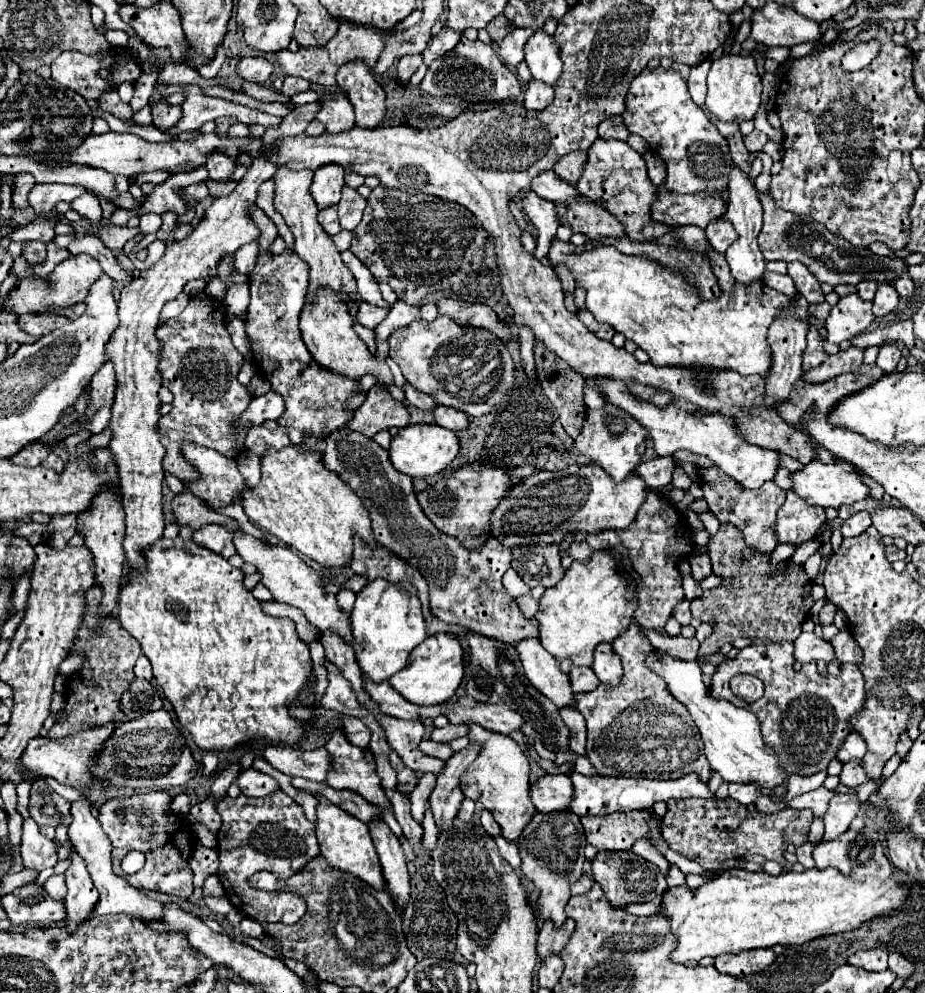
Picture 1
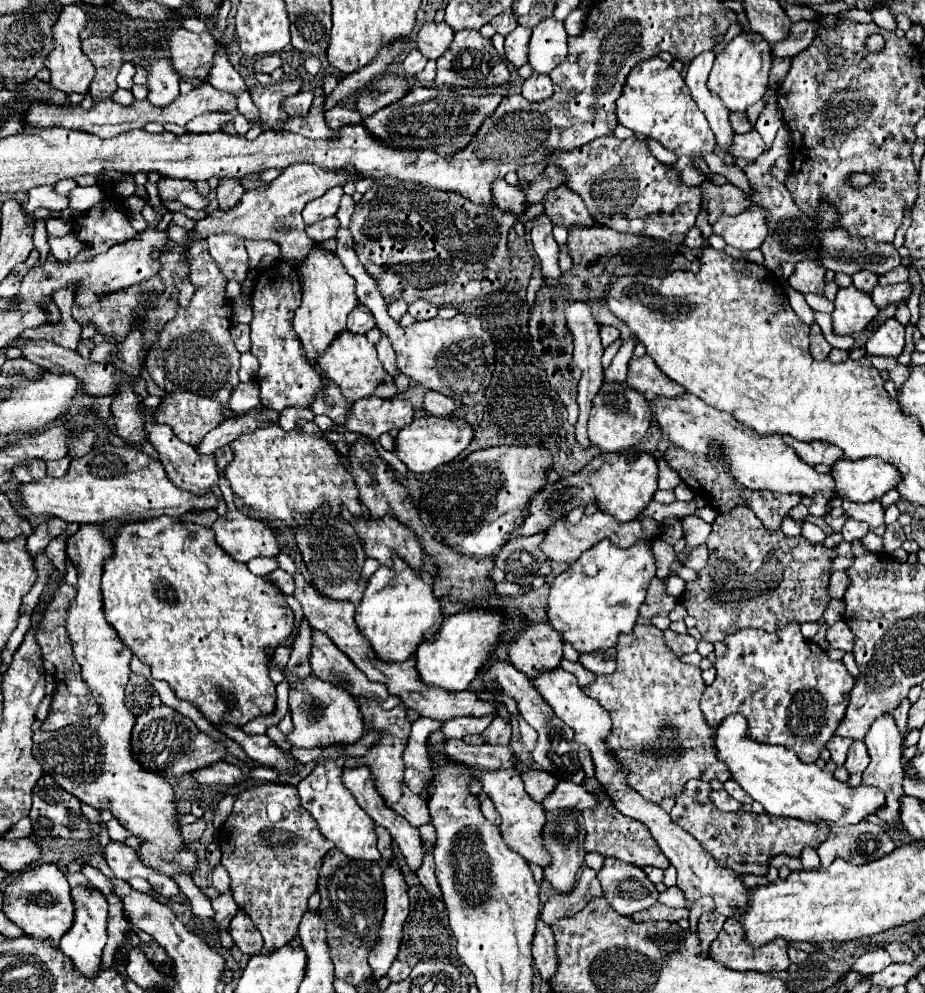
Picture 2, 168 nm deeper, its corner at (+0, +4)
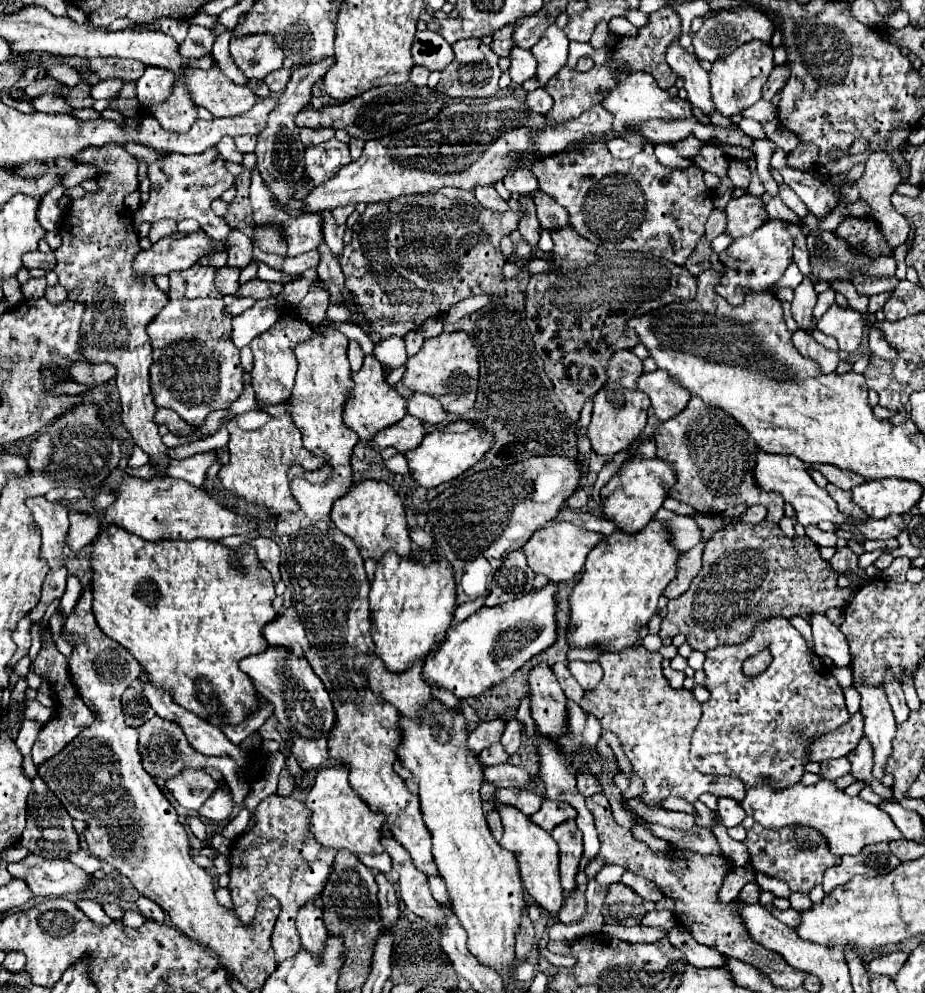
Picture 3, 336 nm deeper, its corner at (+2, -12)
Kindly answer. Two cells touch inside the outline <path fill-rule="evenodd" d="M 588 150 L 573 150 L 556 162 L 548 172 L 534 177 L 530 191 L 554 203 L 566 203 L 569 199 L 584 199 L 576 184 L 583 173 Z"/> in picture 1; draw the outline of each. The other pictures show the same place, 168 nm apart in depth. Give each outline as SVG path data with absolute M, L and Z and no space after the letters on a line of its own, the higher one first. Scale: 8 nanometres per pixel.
M573 150L556 162L553 166L554 172L562 180L569 181L569 184L577 184L583 173L588 158L588 150Z
M553 169L534 177L530 184L530 191L537 196L554 203L566 203L569 199L584 199L576 185L558 177Z

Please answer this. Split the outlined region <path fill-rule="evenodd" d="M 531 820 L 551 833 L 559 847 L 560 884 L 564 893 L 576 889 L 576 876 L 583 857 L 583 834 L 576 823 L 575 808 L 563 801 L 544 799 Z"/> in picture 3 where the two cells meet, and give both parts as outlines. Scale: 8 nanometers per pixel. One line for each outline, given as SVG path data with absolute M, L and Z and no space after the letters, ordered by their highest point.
M544 799L541 809L533 814L531 820L543 828L543 831L550 833L555 826L566 820L576 820L575 808L563 801L551 801Z
M566 820L550 832L559 847L560 884L564 893L576 889L576 876L583 857L583 834L576 820Z

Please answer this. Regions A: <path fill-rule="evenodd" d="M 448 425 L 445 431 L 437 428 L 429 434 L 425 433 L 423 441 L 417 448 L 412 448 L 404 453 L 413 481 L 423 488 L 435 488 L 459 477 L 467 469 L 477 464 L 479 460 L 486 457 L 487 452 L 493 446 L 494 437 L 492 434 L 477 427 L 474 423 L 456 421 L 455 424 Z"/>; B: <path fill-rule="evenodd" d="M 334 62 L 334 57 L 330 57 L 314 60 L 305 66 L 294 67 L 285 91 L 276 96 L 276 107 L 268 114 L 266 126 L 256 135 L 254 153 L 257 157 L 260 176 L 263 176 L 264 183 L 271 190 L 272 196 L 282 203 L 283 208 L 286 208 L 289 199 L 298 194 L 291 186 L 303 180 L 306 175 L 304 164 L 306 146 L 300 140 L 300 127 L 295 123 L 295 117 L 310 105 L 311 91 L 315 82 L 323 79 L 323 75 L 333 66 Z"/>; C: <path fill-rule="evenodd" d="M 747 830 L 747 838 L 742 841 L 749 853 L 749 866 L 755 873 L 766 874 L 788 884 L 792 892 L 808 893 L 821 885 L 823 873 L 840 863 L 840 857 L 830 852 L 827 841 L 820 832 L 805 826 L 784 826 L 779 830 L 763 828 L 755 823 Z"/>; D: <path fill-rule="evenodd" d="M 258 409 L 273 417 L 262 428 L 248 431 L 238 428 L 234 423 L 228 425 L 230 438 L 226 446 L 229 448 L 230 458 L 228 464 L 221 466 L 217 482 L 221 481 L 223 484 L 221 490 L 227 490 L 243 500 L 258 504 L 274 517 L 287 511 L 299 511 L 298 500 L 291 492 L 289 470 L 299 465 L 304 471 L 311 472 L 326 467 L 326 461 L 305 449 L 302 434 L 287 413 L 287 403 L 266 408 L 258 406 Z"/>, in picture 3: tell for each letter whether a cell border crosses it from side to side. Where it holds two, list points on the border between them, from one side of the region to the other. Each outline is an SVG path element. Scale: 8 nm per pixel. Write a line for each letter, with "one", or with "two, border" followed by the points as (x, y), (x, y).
A: one
B: one
C: one
D: one

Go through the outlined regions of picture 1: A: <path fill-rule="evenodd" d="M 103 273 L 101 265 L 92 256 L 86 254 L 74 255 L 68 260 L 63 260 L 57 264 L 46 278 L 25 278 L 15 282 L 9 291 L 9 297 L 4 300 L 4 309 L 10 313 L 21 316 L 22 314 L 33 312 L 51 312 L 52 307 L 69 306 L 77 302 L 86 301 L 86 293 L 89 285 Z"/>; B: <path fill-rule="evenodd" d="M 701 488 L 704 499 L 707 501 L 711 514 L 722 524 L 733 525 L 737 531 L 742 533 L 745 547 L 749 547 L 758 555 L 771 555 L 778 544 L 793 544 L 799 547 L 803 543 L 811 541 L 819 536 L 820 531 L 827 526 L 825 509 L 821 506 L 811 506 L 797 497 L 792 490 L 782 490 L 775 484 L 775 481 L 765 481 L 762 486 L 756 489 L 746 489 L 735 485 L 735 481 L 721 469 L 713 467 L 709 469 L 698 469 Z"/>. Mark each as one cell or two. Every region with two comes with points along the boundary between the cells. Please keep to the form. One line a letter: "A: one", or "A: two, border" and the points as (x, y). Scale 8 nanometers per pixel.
A: one
B: two, border (786, 492), (782, 504), (777, 509), (772, 525), (773, 536), (778, 543)

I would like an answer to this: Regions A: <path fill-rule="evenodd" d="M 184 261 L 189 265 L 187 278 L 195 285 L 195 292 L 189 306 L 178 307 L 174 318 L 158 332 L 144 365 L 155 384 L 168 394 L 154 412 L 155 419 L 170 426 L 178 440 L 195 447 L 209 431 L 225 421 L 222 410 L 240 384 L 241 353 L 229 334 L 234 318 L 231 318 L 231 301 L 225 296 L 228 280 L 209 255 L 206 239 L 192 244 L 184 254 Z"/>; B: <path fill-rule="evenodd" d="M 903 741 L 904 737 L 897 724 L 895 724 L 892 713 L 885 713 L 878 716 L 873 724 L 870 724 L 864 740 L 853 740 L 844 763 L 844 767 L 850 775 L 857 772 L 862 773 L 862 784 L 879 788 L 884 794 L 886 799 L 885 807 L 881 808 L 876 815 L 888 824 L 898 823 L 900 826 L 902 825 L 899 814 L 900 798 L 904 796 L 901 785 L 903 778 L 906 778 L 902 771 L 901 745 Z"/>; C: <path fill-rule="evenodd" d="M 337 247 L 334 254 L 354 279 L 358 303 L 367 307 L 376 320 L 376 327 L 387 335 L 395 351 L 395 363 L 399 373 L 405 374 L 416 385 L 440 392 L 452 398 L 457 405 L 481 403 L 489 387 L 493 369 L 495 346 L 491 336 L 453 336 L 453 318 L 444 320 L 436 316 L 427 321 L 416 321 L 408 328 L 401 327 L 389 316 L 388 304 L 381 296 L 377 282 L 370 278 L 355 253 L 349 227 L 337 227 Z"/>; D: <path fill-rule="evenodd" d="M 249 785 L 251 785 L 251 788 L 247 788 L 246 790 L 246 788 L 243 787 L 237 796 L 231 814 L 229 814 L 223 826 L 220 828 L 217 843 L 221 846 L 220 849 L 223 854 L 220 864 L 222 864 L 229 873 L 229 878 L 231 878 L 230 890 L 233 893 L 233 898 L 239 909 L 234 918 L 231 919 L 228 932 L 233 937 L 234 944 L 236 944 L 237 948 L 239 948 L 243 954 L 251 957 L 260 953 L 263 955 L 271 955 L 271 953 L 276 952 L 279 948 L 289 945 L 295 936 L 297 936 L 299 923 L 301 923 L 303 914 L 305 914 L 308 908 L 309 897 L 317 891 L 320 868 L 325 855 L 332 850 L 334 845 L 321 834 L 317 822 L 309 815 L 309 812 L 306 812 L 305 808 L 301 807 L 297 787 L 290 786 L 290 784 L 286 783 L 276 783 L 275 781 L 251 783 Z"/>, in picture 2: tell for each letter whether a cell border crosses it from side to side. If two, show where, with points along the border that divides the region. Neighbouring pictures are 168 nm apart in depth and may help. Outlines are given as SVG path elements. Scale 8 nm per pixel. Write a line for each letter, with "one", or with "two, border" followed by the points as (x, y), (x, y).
A: one
B: two, border (864, 740), (869, 763), (862, 773)
C: one
D: two, border (239, 910), (243, 910), (246, 913), (260, 933), (263, 941), (262, 952)

